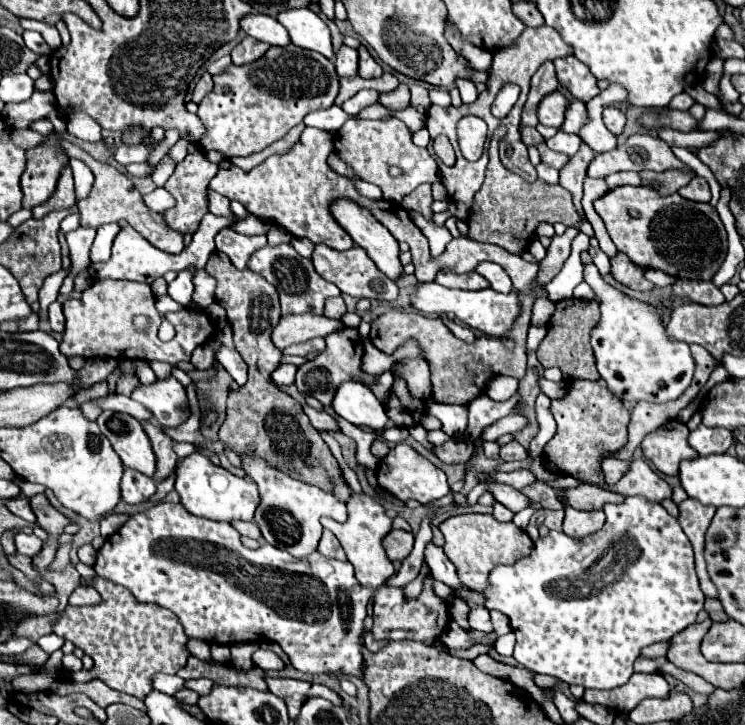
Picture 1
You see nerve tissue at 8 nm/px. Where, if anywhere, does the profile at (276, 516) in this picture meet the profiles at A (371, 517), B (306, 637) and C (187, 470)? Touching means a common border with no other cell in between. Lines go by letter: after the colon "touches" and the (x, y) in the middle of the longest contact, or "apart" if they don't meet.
A: touches (335, 519)
B: touches (288, 552)
C: touches (258, 495)

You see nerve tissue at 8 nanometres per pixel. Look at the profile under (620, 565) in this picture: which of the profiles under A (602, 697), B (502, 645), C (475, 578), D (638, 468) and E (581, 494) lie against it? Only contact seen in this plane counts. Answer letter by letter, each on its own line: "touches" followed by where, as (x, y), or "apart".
A: touches (612, 688)
B: touches (515, 642)
C: touches (506, 564)
D: touches (644, 497)
E: touches (613, 502)

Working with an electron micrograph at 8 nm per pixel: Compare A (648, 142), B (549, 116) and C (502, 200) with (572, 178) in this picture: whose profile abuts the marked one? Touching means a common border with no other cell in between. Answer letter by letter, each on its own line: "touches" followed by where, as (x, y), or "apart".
A: touches (589, 163)
B: apart
C: touches (572, 197)

